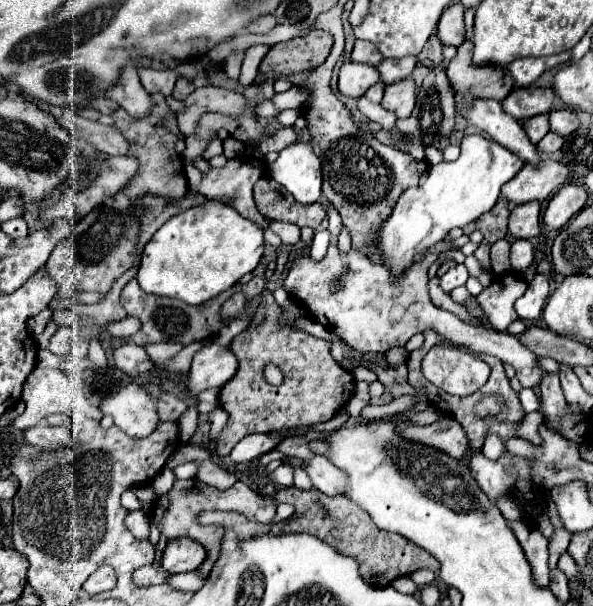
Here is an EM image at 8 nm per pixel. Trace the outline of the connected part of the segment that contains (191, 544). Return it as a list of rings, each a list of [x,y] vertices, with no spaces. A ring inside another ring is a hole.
[[[179,537],[167,543],[161,565],[169,573],[189,573],[195,571],[203,563],[203,559],[205,559],[205,549],[199,547],[199,543],[187,537]]]

